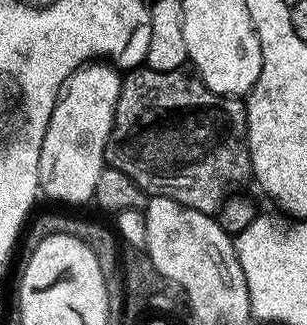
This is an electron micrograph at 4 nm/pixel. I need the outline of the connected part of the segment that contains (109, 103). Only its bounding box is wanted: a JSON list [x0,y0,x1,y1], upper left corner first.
[39,62,124,204]

